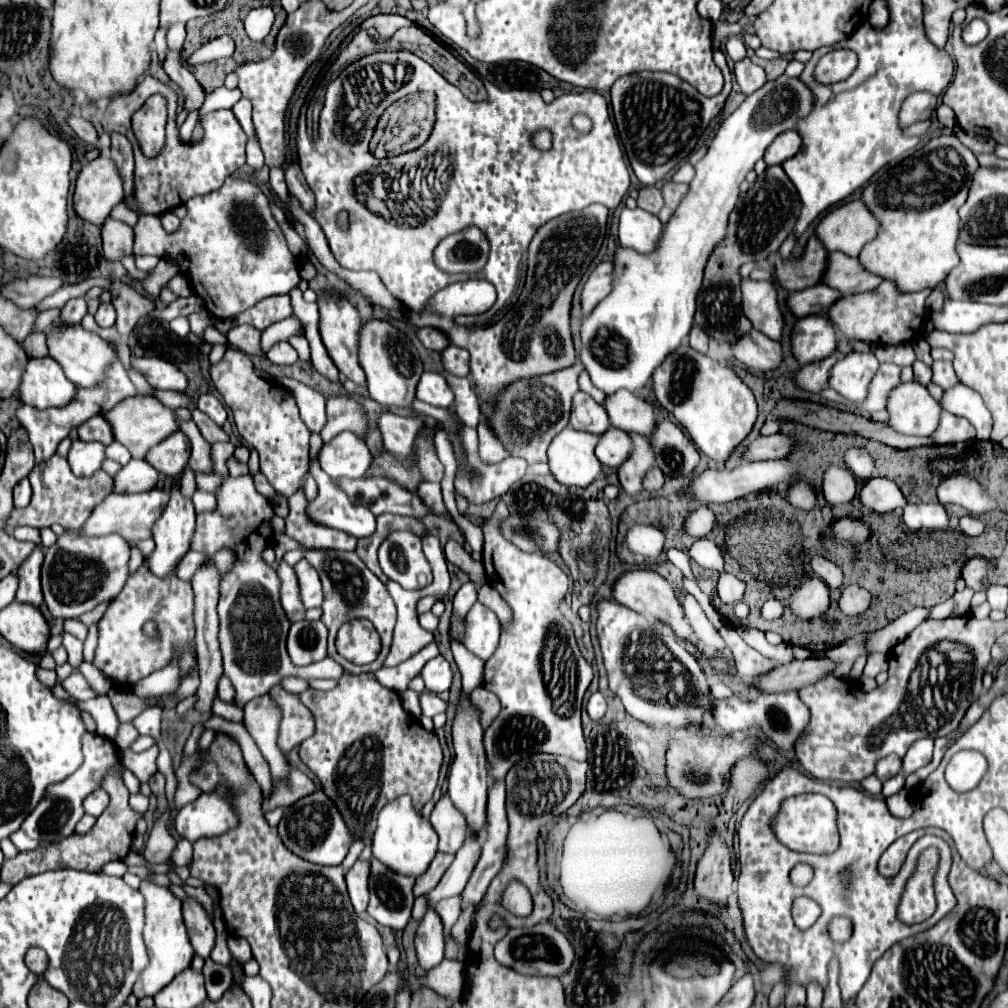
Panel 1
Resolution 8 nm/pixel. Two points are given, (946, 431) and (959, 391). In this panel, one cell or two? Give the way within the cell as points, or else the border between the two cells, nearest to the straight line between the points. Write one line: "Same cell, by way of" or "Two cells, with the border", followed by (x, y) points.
Two cells, with the border (948, 413), (951, 413), (952, 415), (957, 415), (958, 417), (970, 421), (970, 423), (975, 427), (977, 433), (976, 439)

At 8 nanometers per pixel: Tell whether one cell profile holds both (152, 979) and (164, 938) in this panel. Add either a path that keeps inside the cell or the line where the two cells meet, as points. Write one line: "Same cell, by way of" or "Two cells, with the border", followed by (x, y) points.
Same cell, by way of (166, 960)

